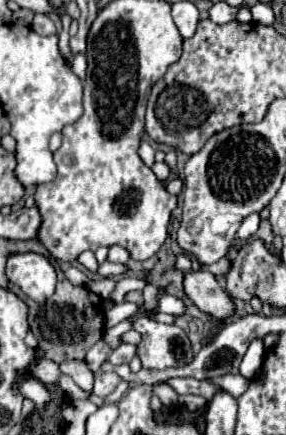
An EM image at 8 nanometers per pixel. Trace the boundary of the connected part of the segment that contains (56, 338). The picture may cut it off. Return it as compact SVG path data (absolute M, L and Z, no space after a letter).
M52 261L57 273L57 285L53 297L41 307L37 319L33 321L33 325L37 325L35 329L35 337L41 341L39 343L39 351L43 351L43 357L55 363L61 363L63 359L85 359L85 353L99 341L103 339L105 333L105 309L103 309L103 301L97 293L89 291L87 287L75 287L73 283L69 283L65 279L65 275L58 266L56 261Z

